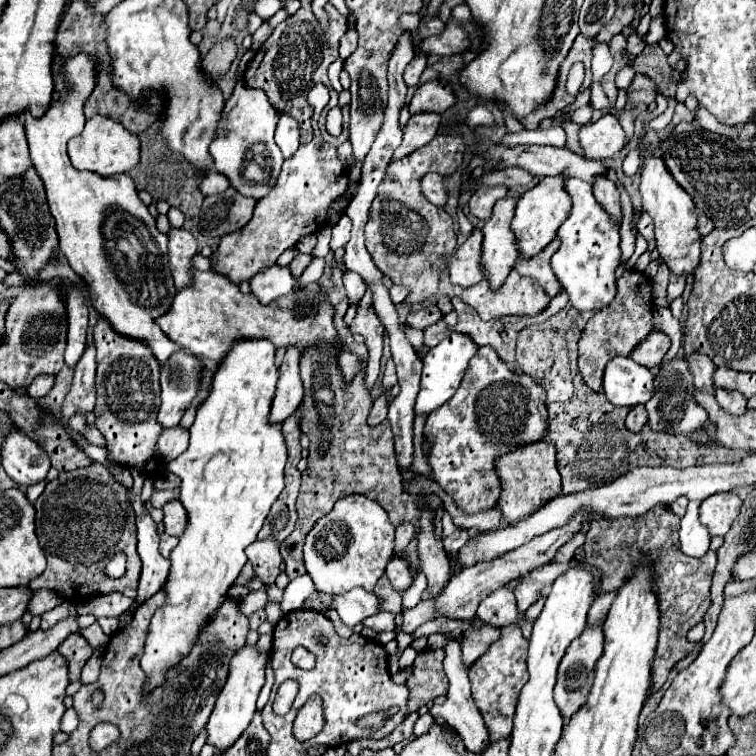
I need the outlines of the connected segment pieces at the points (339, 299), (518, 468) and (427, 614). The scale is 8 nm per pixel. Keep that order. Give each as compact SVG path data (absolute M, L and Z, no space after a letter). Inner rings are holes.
M335 265L331 275L335 288L322 291L335 309L334 325L339 333L339 343L347 345L351 353L363 359L363 371L359 371L359 377L355 377L351 385L343 385L343 377L339 377L339 365L335 365L335 357L331 357L331 345L319 345L319 349L303 349L301 353L301 381L305 387L305 397L299 423L301 431L311 439L311 445L307 457L309 465L301 473L301 489L297 497L297 527L281 545L281 555L285 559L285 571L289 579L295 579L305 573L303 545L315 521L329 513L333 505L347 495L363 493L371 497L389 513L393 525L401 525L401 521L413 521L413 525L419 527L419 505L415 505L415 499L403 491L399 479L395 441L389 421L385 419L377 427L369 427L365 421L373 405L373 397L365 385L367 347L365 343L355 343L351 331L345 327L343 317L349 307L349 301L342 276L343 273ZM309 395L313 395L311 401Z
M539 441L525 445L517 451L511 451L497 459L499 479L503 485L503 493L499 497L499 509L507 523L519 523L543 507L547 501L561 495L561 475L557 469L557 451L551 443Z
M585 511L577 513L565 527L561 529L553 529L553 531L547 531L545 535L541 537L535 537L533 541L529 541L527 545L521 545L519 549L513 549L493 561L487 561L487 563L477 563L473 567L467 567L463 569L461 573L457 573L445 587L443 595L435 597L435 599L427 599L427 601L419 601L419 605L411 607L411 609L405 609L403 611L403 623L397 631L405 631L405 633L413 633L419 625L439 617L439 615L451 615L451 617L457 617L457 619L473 619L475 613L477 613L477 607L479 607L479 601L483 601L489 593L501 589L505 583L525 575L527 571L543 565L543 563L549 563L555 555L555 551L567 543L579 529L581 529L581 521L587 517Z

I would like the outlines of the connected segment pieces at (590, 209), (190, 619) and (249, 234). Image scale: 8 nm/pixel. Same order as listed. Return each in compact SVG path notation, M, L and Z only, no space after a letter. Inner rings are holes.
M569 179L567 183L569 195L573 199L573 209L567 221L559 227L557 239L561 247L551 257L551 267L563 291L569 295L569 303L579 311L603 309L615 297L615 269L621 261L621 237L619 237L619 223L611 219L611 215L595 201L593 189L589 181Z
M239 339L223 361L219 363L209 397L199 405L195 421L189 429L191 439L187 451L167 463L167 469L181 479L181 503L189 513L189 523L179 539L179 545L171 553L169 579L163 585L167 601L159 607L151 619L145 653L141 657L141 669L147 673L145 689L153 689L163 683L165 671L175 665L183 655L189 653L197 631L215 613L215 609L227 597L227 589L239 575L247 561L245 547L257 539L263 521L283 489L283 467L287 461L287 447L283 441L283 423L271 423L271 401L275 397L279 369L275 365L275 345L267 339Z
M315 85L307 95L309 105L315 107L313 115L313 141L309 145L301 145L297 153L291 159L283 161L281 173L277 177L277 183L271 187L271 191L257 201L253 219L239 231L229 233L221 237L221 243L215 253L211 253L209 261L211 267L219 273L229 277L231 283L251 281L255 273L275 265L277 257L293 247L301 237L317 233L327 223L325 213L327 207L345 193L347 189L347 171L343 171L341 161L337 159L335 147L327 145L319 133L319 113L329 103L329 91L325 85ZM271 245L271 249L267 249Z

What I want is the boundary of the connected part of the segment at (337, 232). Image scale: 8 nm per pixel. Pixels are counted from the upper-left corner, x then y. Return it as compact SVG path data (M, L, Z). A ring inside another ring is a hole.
M341 215L339 223L333 227L333 239L331 239L331 249L339 249L349 241L349 233L351 233L351 219L347 215Z

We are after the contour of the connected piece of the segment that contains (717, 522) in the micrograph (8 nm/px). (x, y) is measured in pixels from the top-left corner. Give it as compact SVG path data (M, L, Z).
M715 493L701 503L699 519L711 535L725 537L727 529L731 529L731 523L739 515L741 503L743 501L735 493Z

